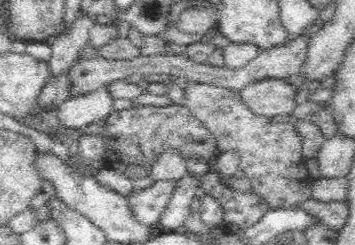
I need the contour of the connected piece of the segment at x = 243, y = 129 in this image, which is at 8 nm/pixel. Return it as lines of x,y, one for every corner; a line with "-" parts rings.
187,81
185,89
185,105
191,113
216,137
217,152
233,149
239,152
240,169
245,171
244,179
249,189
259,195
269,206
283,208
289,205
281,191
293,179
311,181
306,166
307,158
301,155
300,137
290,122
279,123
255,115
240,98
236,91
205,82

